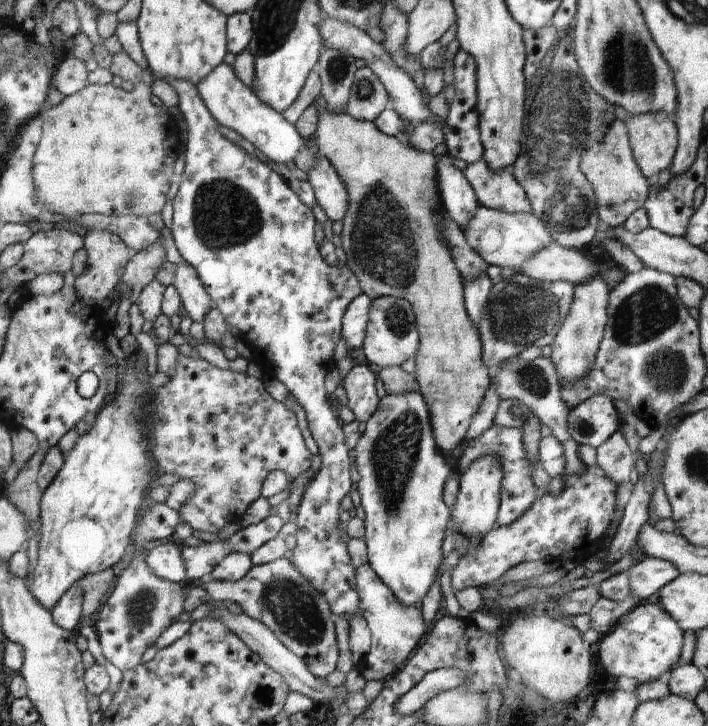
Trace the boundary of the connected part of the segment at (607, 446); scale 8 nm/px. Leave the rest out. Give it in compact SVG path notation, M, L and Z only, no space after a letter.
M617 432L608 440L596 448L596 464L602 468L610 480L618 484L626 482L636 466L637 456L630 451L624 436Z

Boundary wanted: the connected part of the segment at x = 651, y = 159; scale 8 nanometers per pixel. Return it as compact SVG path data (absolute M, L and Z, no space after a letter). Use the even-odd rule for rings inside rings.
M649 112L648 114L631 115L625 124L628 126L629 140L632 142L634 160L648 178L649 186L652 186L657 182L658 174L660 174L664 168L670 168L673 164L673 159L676 158L677 147L679 145L677 123L665 112Z

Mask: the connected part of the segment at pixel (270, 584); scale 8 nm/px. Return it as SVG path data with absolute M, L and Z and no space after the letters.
M286 558L253 566L244 579L226 582L216 578L198 583L216 601L233 601L240 605L250 618L262 622L276 638L302 659L306 668L321 679L332 675L338 660L338 647L334 632L334 618L326 598L310 584L309 580Z

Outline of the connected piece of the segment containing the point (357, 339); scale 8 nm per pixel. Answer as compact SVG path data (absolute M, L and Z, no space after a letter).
M362 293L349 304L349 308L345 312L345 322L342 323L342 338L346 340L350 351L365 344L372 304L373 299Z

